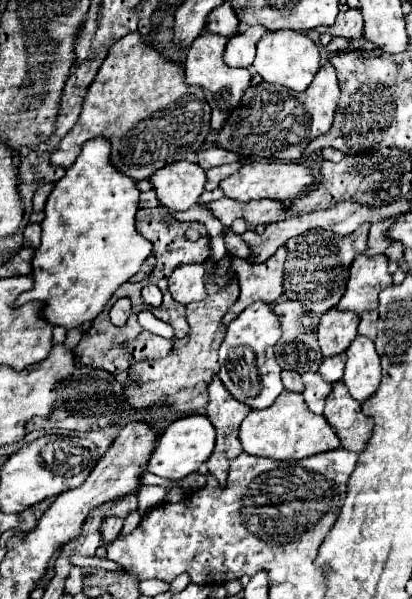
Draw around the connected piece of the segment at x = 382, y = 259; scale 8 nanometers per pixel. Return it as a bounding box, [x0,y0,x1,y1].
[336,253,392,315]

